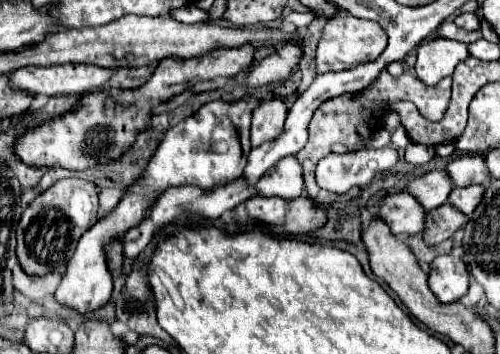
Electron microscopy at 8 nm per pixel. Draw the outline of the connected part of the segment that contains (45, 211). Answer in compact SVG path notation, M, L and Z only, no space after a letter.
M68 178L56 182L52 188L48 188L44 194L40 194L22 214L18 222L18 246L16 256L26 274L48 274L58 272L64 274L66 262L76 250L78 238L90 230L96 222L98 212L98 192L92 182Z

